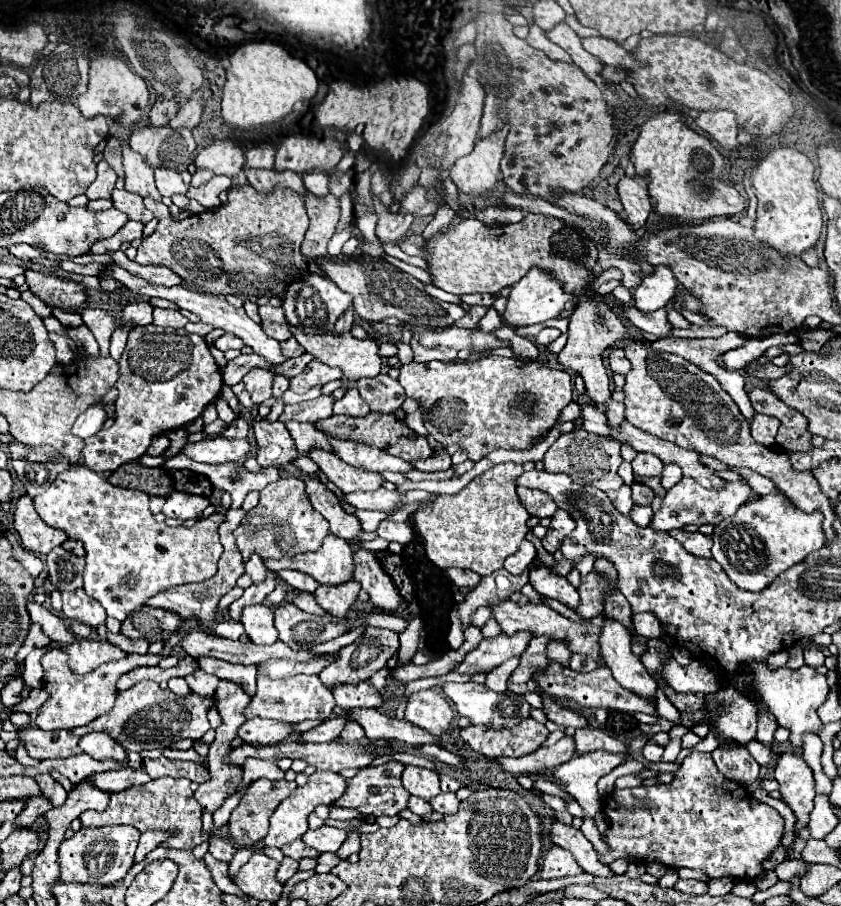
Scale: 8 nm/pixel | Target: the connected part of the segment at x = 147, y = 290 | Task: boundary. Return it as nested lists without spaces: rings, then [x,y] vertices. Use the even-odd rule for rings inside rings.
[[[118,266],[112,268],[112,278],[118,280],[118,282],[122,282],[122,284],[124,284],[126,288],[130,288],[132,292],[138,292],[138,294],[142,294],[142,296],[150,296],[150,298],[156,296],[156,298],[170,300],[170,302],[178,304],[180,308],[184,308],[184,310],[188,310],[188,312],[194,312],[204,324],[210,324],[210,326],[214,326],[214,328],[222,328],[222,330],[226,330],[226,332],[236,334],[238,338],[242,338],[242,342],[244,342],[246,346],[250,346],[250,348],[254,350],[254,354],[262,356],[262,358],[268,362],[268,368],[270,368],[270,370],[276,368],[278,364],[282,364],[282,362],[286,360],[284,354],[282,354],[282,350],[280,350],[280,344],[278,344],[276,340],[268,338],[268,336],[264,334],[262,326],[256,324],[254,320],[250,320],[250,318],[246,316],[244,308],[234,308],[232,304],[226,302],[226,298],[212,296],[212,294],[202,294],[202,292],[194,292],[194,290],[188,290],[188,288],[184,288],[184,286],[174,286],[174,288],[156,286],[156,284],[150,284],[148,280],[144,280],[144,278],[140,278],[140,276],[134,276],[134,274],[130,274],[128,270],[118,268]]]

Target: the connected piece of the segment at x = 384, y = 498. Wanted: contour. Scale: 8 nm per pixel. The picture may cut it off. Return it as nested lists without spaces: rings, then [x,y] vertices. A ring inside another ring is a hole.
[[[378,488],[374,492],[350,492],[344,494],[342,500],[358,510],[382,510],[382,512],[394,512],[396,504],[400,500],[398,492],[390,492],[384,488]]]

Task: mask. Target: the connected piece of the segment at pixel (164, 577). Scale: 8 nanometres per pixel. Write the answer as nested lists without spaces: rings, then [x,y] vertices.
[[[82,464],[58,474],[50,488],[34,498],[34,508],[48,526],[84,544],[84,590],[104,606],[108,616],[120,622],[154,594],[178,584],[202,582],[216,574],[222,554],[218,536],[218,526],[224,520],[222,512],[214,512],[190,528],[158,524],[148,510],[146,492],[112,486],[102,474]]]

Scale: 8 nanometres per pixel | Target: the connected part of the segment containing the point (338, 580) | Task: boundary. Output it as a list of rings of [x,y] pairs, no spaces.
[[[330,532],[322,546],[314,552],[304,552],[292,558],[274,558],[274,560],[262,560],[264,566],[272,572],[280,572],[282,568],[300,570],[304,574],[310,574],[318,584],[342,584],[352,578],[354,562],[352,562],[352,550],[350,544]]]

